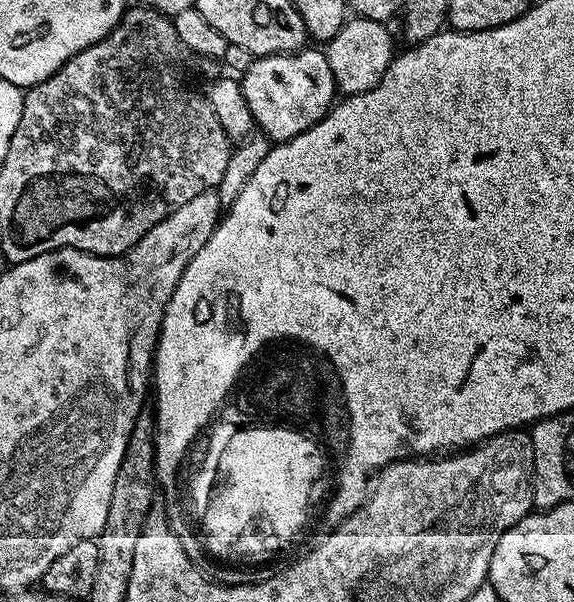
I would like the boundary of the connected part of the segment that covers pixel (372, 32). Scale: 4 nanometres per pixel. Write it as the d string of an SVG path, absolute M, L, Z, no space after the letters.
M352 17L342 25L342 29L338 29L333 39L327 40L326 54L334 73L336 90L341 96L361 95L380 84L394 58L392 35L388 29L388 23Z

